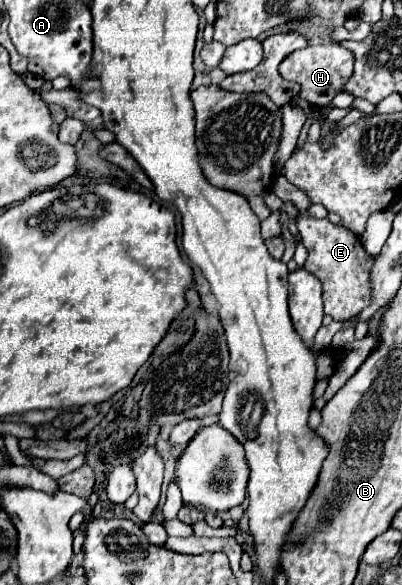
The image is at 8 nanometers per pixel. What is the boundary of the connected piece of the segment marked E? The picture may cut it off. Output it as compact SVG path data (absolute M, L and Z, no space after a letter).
M300 212L296 218L296 226L298 236L308 250L308 260L304 268L322 282L324 314L342 322L362 312L370 302L370 270L374 264L374 256L366 254L356 234L332 224L328 218L318 220L308 216L306 212Z

